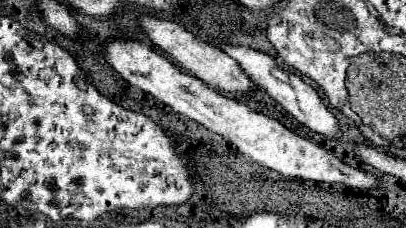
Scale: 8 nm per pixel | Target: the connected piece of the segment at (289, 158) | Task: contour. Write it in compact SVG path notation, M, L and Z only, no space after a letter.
M108 41L106 45L106 59L108 63L134 87L150 93L158 101L172 107L176 113L182 113L198 123L202 123L206 129L222 135L226 141L230 141L242 155L250 157L262 167L274 169L290 179L312 179L318 183L344 183L352 189L374 189L380 187L380 181L366 173L360 167L352 167L342 163L338 157L334 157L330 151L322 149L320 145L292 133L286 129L280 121L252 111L248 105L228 99L202 83L200 79L180 71L174 63L170 63L166 57L156 53L152 47L140 43L140 41Z

